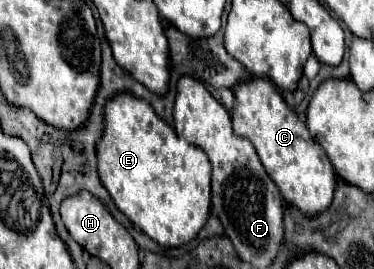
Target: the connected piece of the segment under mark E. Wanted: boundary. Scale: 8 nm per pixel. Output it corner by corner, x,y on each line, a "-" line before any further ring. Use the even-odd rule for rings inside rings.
120,93
120,97
112,97
112,101
104,105
104,133
96,145
96,155
100,181
106,185
116,207
158,245
180,247
192,241
204,227
211,209
210,161
200,147
178,139
176,131
154,113
148,101

